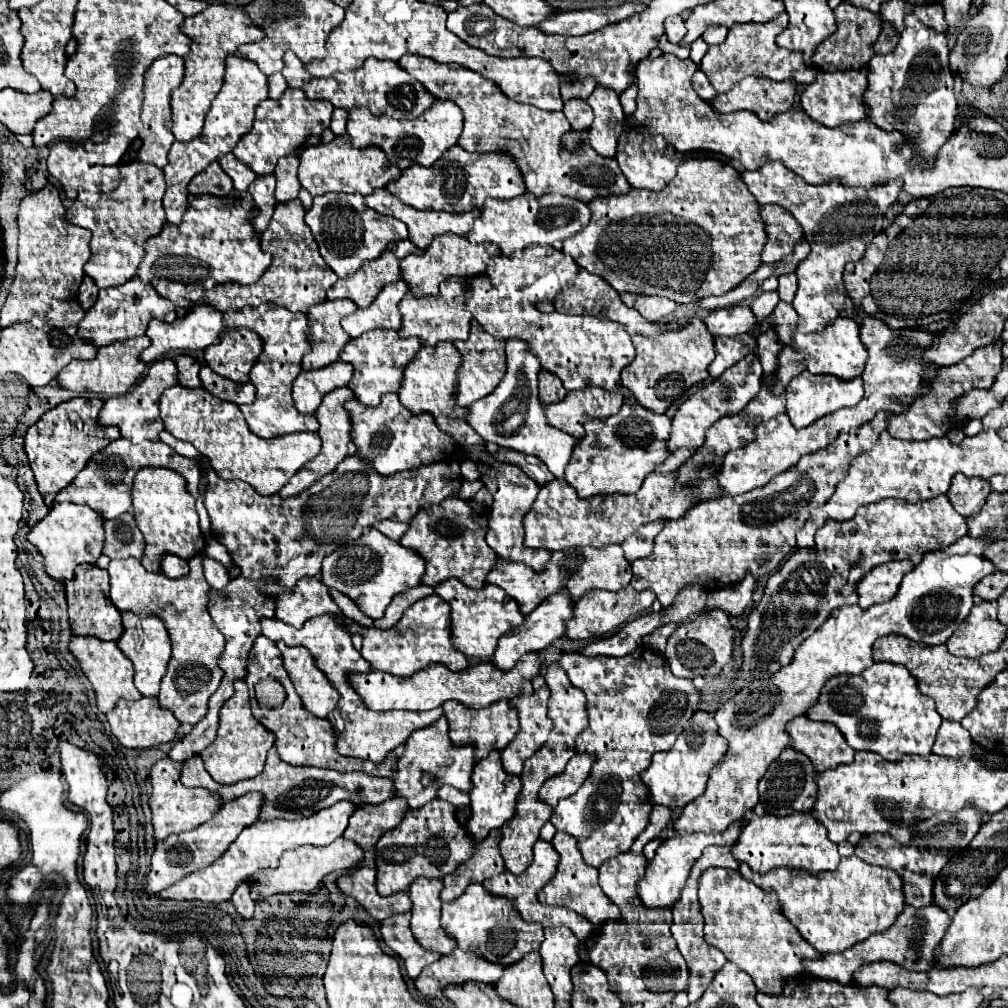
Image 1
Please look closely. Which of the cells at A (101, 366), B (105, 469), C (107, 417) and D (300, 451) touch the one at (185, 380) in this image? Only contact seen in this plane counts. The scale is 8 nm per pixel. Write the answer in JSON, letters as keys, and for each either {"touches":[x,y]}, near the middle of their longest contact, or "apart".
{"A":"apart","B":"apart","C":{"touches":[176,370]},"D":{"touches":[188,388]}}

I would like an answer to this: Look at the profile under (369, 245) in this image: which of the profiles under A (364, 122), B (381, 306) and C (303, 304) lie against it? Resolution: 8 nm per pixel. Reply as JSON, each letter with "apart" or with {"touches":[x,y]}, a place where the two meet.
{"A":"apart","B":"apart","C":{"touches":[318,247]}}

